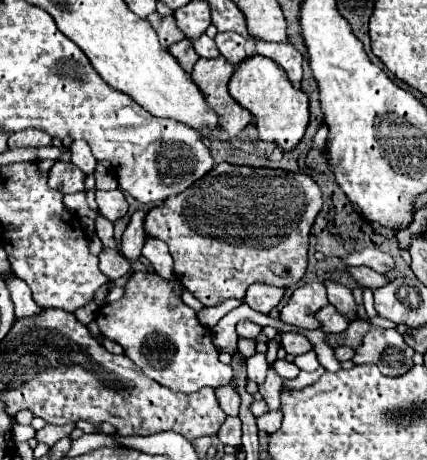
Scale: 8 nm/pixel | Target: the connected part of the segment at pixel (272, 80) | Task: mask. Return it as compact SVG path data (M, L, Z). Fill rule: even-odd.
M251 55L243 59L229 81L229 95L257 119L257 131L263 141L273 141L285 151L293 149L307 127L309 121L309 99L301 89L295 89L285 75L283 67L265 59L261 55Z

